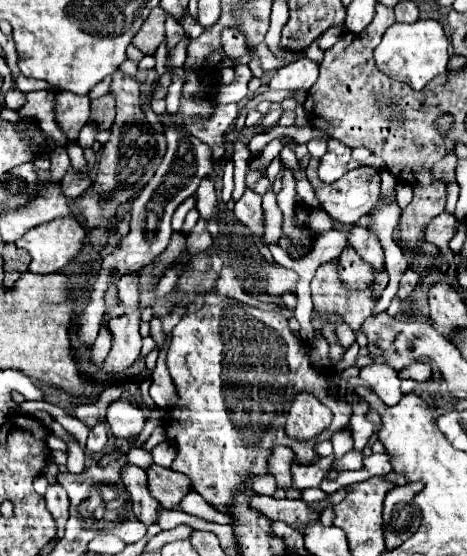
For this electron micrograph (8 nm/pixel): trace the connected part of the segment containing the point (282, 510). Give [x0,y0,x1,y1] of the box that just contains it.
[249,496,317,530]

